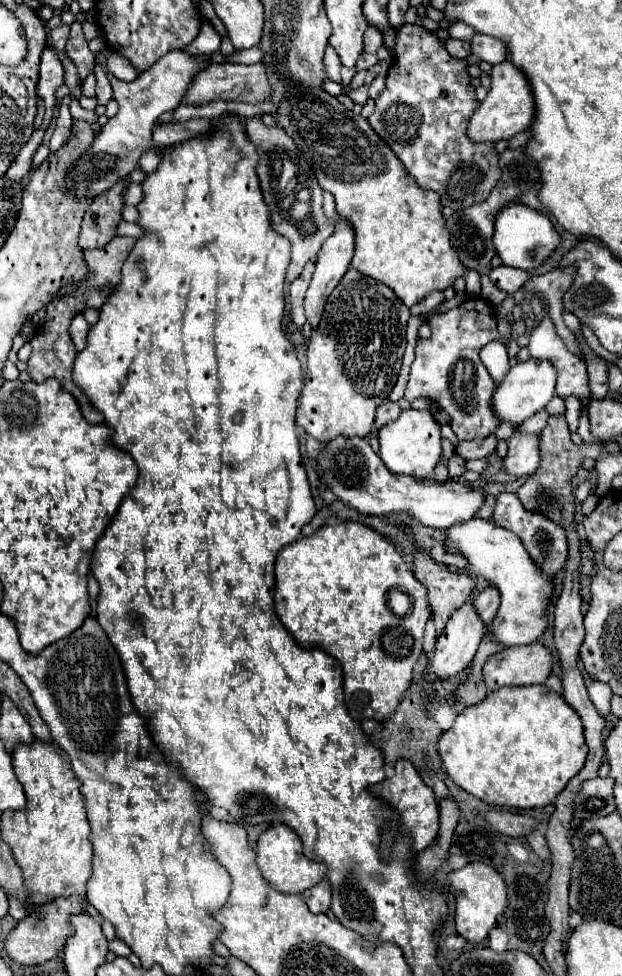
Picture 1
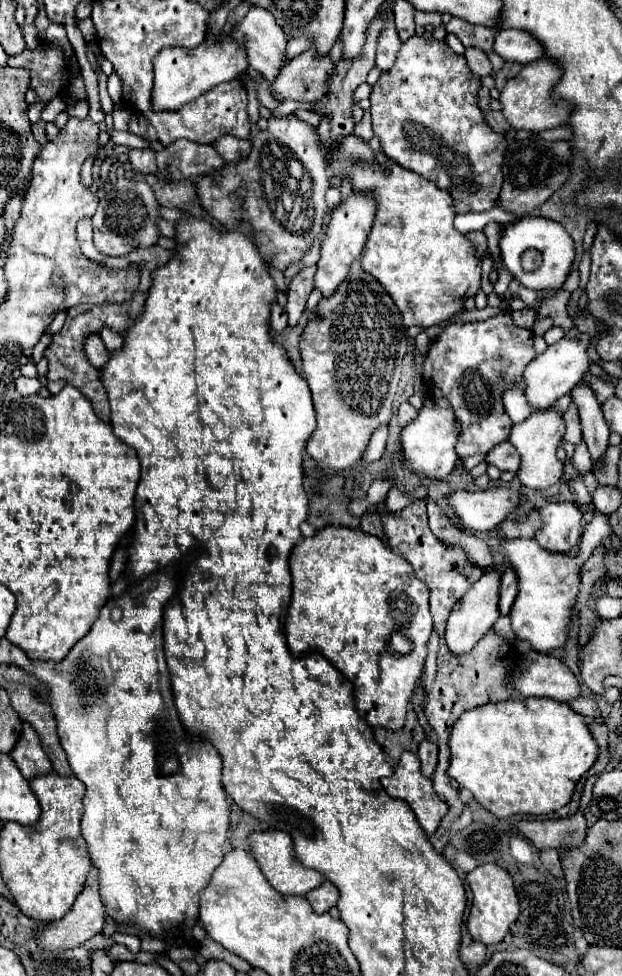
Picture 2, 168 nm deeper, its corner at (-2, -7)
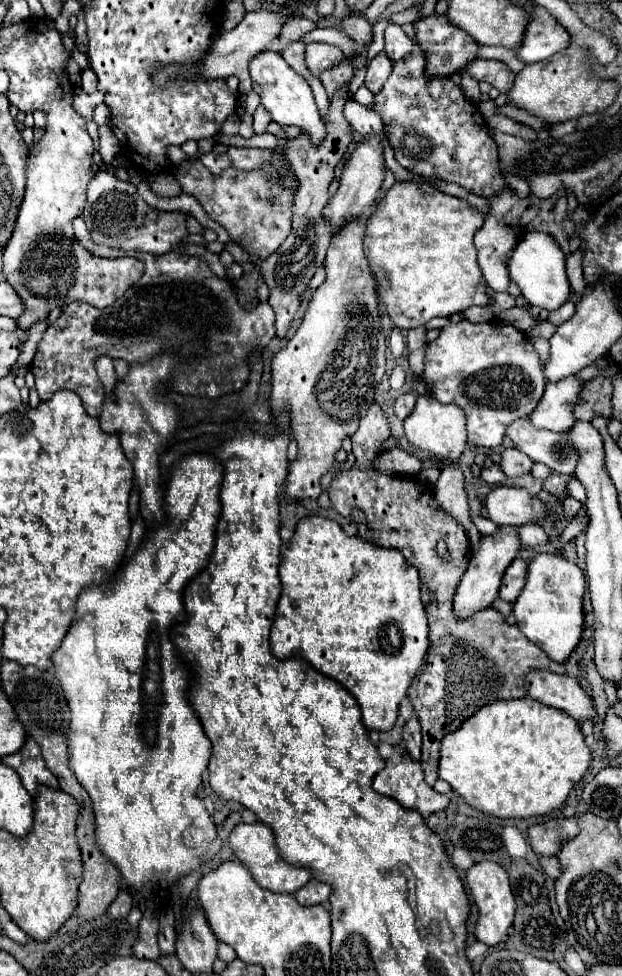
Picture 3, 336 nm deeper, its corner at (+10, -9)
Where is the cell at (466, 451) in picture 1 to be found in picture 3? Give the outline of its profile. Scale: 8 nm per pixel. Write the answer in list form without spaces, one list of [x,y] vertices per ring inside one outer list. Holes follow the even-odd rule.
[[[506,448],[506,450],[502,452],[500,468],[502,468],[502,472],[504,472],[508,478],[518,478],[518,476],[522,476],[522,474],[528,474],[530,468],[532,468],[532,464],[534,464],[534,462],[532,462],[524,452],[520,452],[520,450],[516,450],[516,448]]]

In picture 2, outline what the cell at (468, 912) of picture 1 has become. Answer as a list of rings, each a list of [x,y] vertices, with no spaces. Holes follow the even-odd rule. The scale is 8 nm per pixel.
[[[482,864],[478,868],[474,868],[472,872],[468,872],[466,876],[474,900],[472,900],[472,910],[468,916],[468,932],[474,940],[492,946],[492,944],[500,944],[506,934],[510,932],[510,926],[516,922],[518,914],[520,914],[520,902],[516,896],[516,888],[512,882],[512,876],[506,872],[506,868],[496,866],[496,864]]]

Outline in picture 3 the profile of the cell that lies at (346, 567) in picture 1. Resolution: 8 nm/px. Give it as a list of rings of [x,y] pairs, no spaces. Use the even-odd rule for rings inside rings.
[[[308,516],[298,522],[294,538],[280,562],[282,596],[270,632],[272,654],[278,658],[306,658],[318,672],[332,676],[358,700],[364,726],[390,730],[398,706],[418,672],[428,650],[426,612],[420,602],[420,580],[416,568],[392,548],[374,546],[360,536],[348,536],[338,522]]]

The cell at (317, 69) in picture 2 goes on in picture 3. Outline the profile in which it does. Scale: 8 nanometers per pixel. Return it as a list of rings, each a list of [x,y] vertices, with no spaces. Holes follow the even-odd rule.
[[[308,44],[306,46],[306,68],[312,76],[320,76],[324,70],[334,68],[344,60],[344,54],[338,46],[332,44]]]

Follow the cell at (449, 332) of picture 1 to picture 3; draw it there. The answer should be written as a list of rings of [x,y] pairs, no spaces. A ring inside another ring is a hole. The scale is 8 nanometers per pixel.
[[[470,322],[448,324],[440,336],[426,346],[424,384],[442,404],[456,404],[468,420],[468,446],[496,448],[502,444],[504,428],[536,408],[544,392],[540,358],[530,340],[510,324]]]

